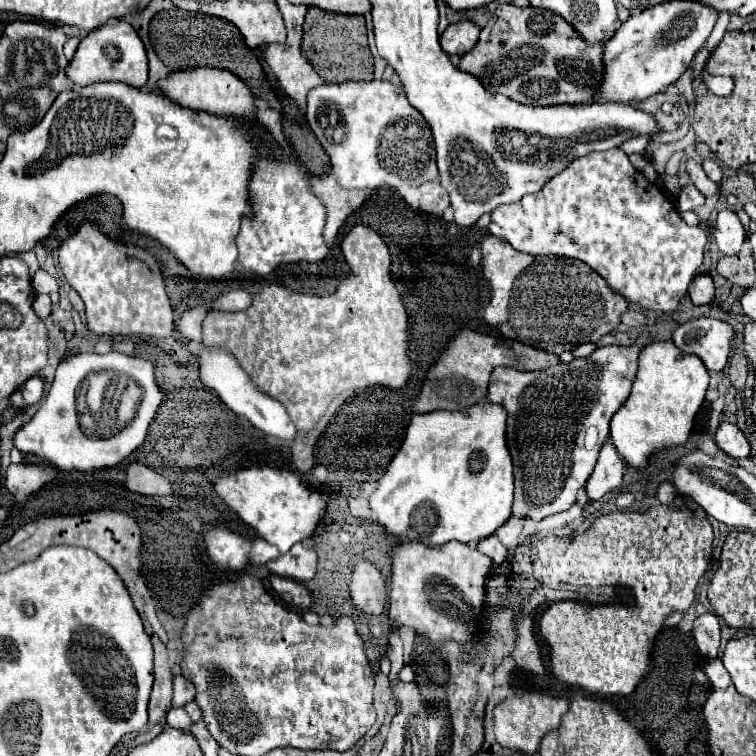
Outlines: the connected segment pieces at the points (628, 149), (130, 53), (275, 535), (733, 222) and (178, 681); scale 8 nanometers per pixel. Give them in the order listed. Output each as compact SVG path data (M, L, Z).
M642 135L628 139L621 147L623 147L623 151L625 151L627 155L631 155L631 153L643 153L643 149L645 149L647 143L649 143L649 137Z
M117 21L99 27L97 31L91 31L85 39L81 39L75 57L67 65L67 77L81 87L97 81L123 81L133 87L143 87L149 73L147 63L147 51L137 31L125 21Z
M251 465L233 475L221 477L215 483L215 493L247 523L259 537L275 545L279 553L287 553L295 543L311 537L317 523L325 515L325 501L321 495L313 495L313 489L301 481L301 477L287 467Z
M723 209L717 215L713 237L717 241L717 247L725 255L737 255L743 241L745 241L745 227L741 225L739 217L731 209Z
M175 675L173 679L173 707L185 707L195 699L195 685L183 675Z

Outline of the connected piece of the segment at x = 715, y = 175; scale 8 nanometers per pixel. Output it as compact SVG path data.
M705 159L705 173L715 181L719 183L723 179L723 169L713 161L713 159Z

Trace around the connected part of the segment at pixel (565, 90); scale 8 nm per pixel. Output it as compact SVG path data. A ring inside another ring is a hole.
M499 5L489 23L481 29L479 41L473 51L465 53L461 57L459 69L465 73L471 73L481 81L485 89L491 93L501 93L517 103L525 105L561 105L561 103L589 103L593 97L593 91L597 89L597 83L601 81L601 47L603 45L593 45L589 47L587 43L581 43L577 39L577 33L573 33L573 27L565 23L557 13L545 11L545 9L535 9L535 7L513 7L513 5ZM499 17L507 23L505 31L499 31L497 21Z

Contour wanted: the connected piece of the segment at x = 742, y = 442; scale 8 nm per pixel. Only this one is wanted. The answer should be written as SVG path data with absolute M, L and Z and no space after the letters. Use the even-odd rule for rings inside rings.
M723 423L717 429L715 441L733 459L745 459L749 455L749 441L747 441L745 433L733 423Z

